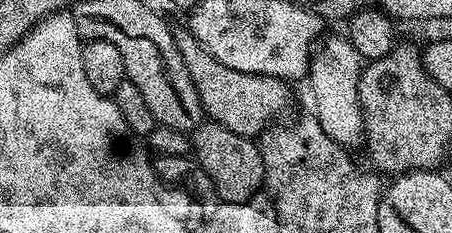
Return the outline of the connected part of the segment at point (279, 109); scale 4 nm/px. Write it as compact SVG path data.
M175 30L174 40L180 49L180 57L184 57L184 65L188 65L192 85L196 85L200 105L209 122L224 125L224 129L232 129L232 133L258 137L275 126L281 120L278 118L289 109L291 84L287 80L240 73L228 69L228 65L220 65L220 61L216 61L216 57L212 57L212 53L208 53L208 49L204 49L189 30Z

